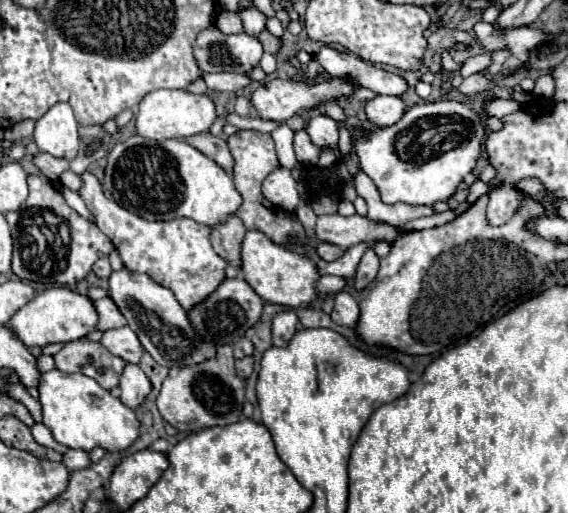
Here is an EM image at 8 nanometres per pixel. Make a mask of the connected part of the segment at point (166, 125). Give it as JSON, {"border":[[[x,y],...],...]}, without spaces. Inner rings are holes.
{"border":[[[153,90],[141,102],[135,116],[137,134],[151,140],[167,140],[167,138],[185,138],[193,134],[207,132],[215,122],[217,112],[209,94],[191,94],[187,90]]]}

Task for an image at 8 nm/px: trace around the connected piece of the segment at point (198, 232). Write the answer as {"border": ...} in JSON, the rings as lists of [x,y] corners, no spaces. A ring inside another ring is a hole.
{"border":[[[83,172],[81,178],[83,186],[79,194],[85,200],[91,214],[95,216],[95,224],[111,238],[127,270],[149,274],[153,282],[169,288],[185,310],[191,310],[193,306],[201,304],[225,280],[227,262],[213,250],[209,242],[209,226],[197,224],[189,218],[175,218],[169,222],[143,220],[141,216],[121,208],[115,200],[105,198],[101,190],[91,190],[87,194],[87,184],[99,184],[99,180],[93,174]]]}

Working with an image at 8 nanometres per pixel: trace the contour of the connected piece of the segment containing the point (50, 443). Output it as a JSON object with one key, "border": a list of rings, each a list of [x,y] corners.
{"border":[[[35,424],[33,428],[31,428],[31,432],[33,432],[33,438],[43,446],[47,446],[47,448],[53,448],[53,450],[57,450],[59,454],[65,454],[65,450],[69,450],[67,446],[61,446],[59,442],[55,442],[55,438],[51,436],[51,432],[49,432],[49,428],[45,426],[45,424]]]}

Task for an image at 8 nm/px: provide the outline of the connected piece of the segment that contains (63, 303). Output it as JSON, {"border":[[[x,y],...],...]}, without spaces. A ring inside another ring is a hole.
{"border":[[[55,286],[39,292],[31,302],[27,302],[9,322],[11,330],[19,336],[25,346],[45,346],[53,342],[71,342],[85,338],[97,328],[97,310],[93,310],[93,300],[85,294],[73,292],[67,286]]]}

